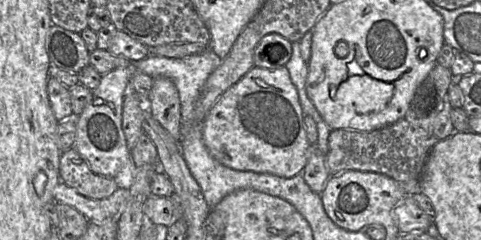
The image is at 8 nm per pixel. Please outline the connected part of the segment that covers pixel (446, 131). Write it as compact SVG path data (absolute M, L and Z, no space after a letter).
M436 64L417 88L405 116L397 122L373 131L332 130L326 155L330 175L348 170L371 171L391 177L407 195L418 191L420 176L430 150L437 142L455 132L448 97L452 82L451 69Z

